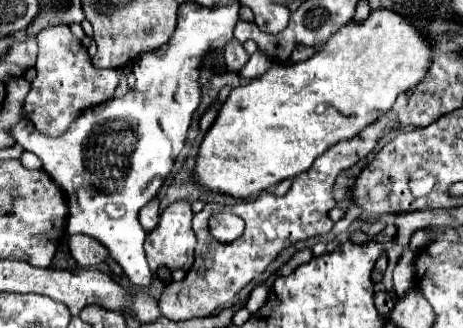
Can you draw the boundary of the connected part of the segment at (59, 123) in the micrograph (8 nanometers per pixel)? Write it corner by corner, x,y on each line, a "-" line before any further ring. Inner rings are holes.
50,26
38,32
36,36
38,40
38,76
32,82
32,88
24,100
24,114
28,116
28,120
32,120
34,128
42,130
42,134
56,138
62,136
62,132
66,132
70,128
70,124
78,118
78,114
82,114
82,110
88,110
90,106
98,106
106,100
112,98
120,74
116,70
102,70
92,66
92,58
88,54
88,50
82,46
82,40
78,40
68,26

